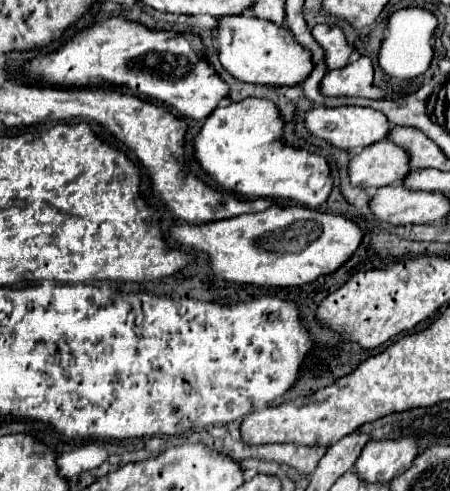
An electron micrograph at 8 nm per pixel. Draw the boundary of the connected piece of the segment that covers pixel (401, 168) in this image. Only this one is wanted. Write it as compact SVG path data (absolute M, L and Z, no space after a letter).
M386 140L374 142L358 154L352 154L348 162L350 184L362 190L400 184L408 172L406 152Z

